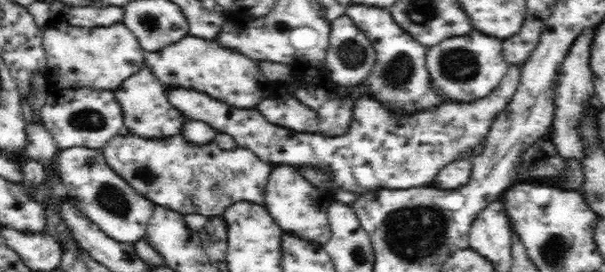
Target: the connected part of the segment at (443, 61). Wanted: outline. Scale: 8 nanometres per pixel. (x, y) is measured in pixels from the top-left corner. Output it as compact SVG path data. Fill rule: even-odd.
M475 30L467 32L467 35L448 37L426 51L430 83L449 103L465 104L487 97L500 84L505 73L508 73L509 64L505 61L501 40Z

